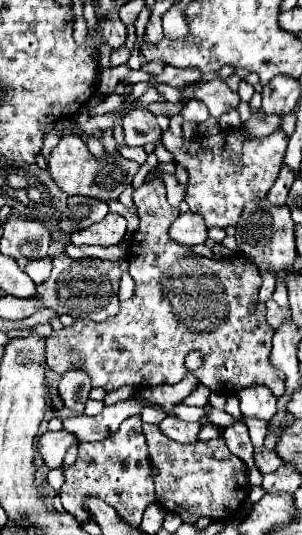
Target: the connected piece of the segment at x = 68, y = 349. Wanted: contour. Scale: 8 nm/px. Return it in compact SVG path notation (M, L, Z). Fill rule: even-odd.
M158 174L146 178L144 184L134 190L132 198L140 216L140 228L132 236L130 244L130 276L136 284L134 296L126 302L120 302L120 312L104 322L80 318L74 320L74 324L68 328L54 330L46 338L46 366L60 376L68 370L82 370L90 376L94 388L104 386L106 392L110 392L124 384L136 388L176 384L188 374L184 366L186 354L190 350L200 350L204 354L204 366L194 370L194 376L208 390L232 394L252 384L264 384L272 390L274 396L282 396L284 374L280 374L280 370L272 370L270 364L274 328L266 324L266 306L258 300L258 292L262 286L260 270L242 256L210 260L204 256L194 256L190 248L174 242L168 236L168 228L174 222L174 218L178 218L180 210L168 204L164 180Z

